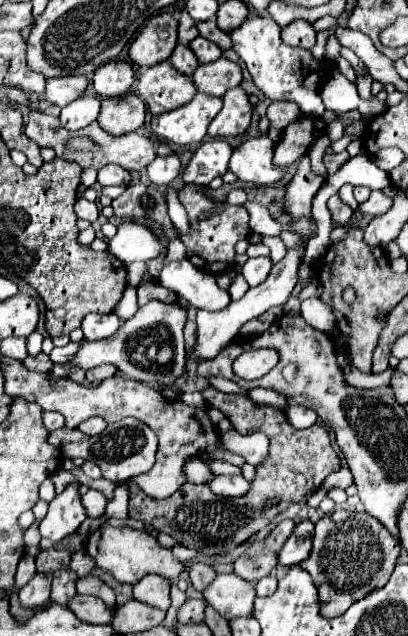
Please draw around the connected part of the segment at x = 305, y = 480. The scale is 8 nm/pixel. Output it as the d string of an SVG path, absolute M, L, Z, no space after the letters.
M204 388L202 396L206 406L218 408L240 434L252 428L270 438L270 456L256 468L256 478L248 494L242 498L218 498L206 484L186 482L170 498L156 500L144 494L134 482L126 482L130 492L130 518L150 522L156 530L174 536L186 548L196 548L202 554L226 554L268 526L270 520L282 510L288 510L290 504L300 504L300 500L318 488L328 474L340 470L340 460L330 446L328 432L320 424L296 430L286 420L284 410L258 406L248 396L230 396L214 388Z

